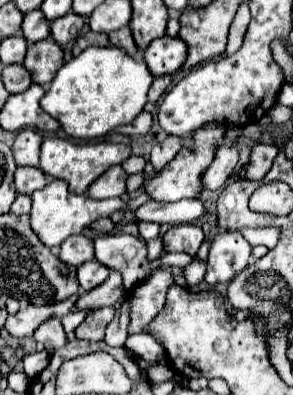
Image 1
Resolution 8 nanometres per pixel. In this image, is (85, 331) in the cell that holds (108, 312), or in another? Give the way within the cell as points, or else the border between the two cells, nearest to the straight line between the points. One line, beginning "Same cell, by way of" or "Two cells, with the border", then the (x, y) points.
Same cell, by way of (95, 323)

